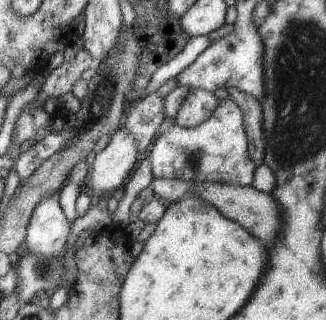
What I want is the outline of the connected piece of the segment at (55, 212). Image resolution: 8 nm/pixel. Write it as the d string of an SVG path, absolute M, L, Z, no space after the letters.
M57 194L44 197L32 209L25 227L21 250L28 249L34 255L61 257L71 223L64 217Z

